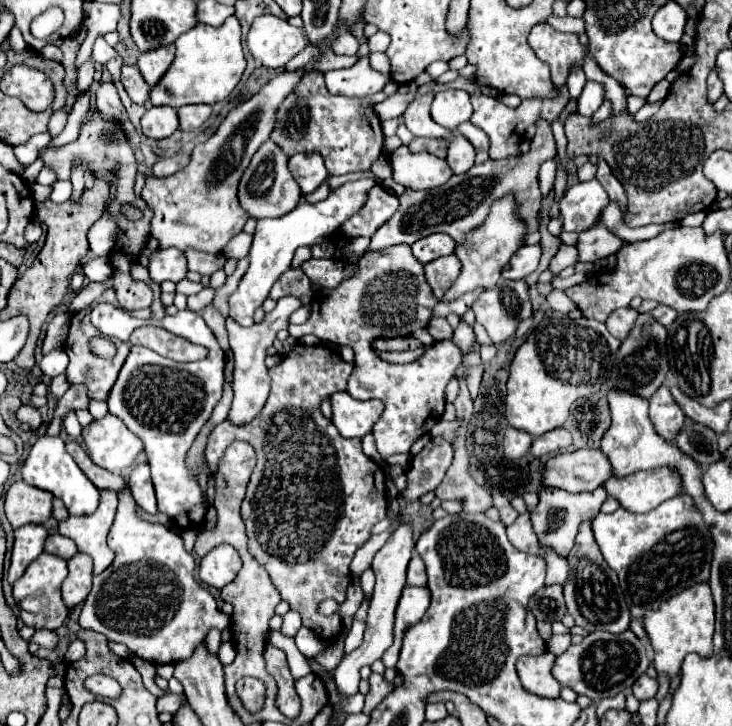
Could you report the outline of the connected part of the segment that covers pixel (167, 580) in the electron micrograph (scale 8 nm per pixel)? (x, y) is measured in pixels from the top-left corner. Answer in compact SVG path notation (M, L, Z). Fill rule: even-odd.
M125 480L125 486L119 490L117 516L107 536L115 560L93 578L93 590L83 604L79 624L125 644L141 660L157 665L176 663L191 658L213 626L229 628L231 618L219 612L209 590L195 582L195 560L185 550L183 538L163 524L139 518L135 508L137 502ZM141 626L165 626L165 630L143 634Z

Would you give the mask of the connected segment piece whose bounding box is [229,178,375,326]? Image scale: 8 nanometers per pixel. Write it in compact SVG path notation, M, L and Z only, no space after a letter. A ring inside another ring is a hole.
M369 178L347 182L331 190L331 194L321 202L315 202L315 204L301 202L295 210L291 210L291 214L285 214L281 218L265 218L257 222L257 230L253 234L253 246L249 252L251 264L237 292L229 296L229 314L237 320L237 324L241 326L253 324L255 308L269 296L269 290L275 284L275 280L291 266L295 250L299 246L315 246L329 240L335 234L335 230L339 230L339 226L347 222L367 202L367 194L373 186L375 186L375 180L369 180Z

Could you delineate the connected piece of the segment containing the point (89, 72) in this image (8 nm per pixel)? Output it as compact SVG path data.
M89 58L89 60L79 68L79 92L87 90L87 88L93 84L93 72L95 72L93 58Z

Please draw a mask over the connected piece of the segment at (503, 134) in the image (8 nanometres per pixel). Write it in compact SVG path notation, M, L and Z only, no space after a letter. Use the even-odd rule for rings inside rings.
M567 85L555 86L554 88L557 91L555 98L529 98L529 100L523 100L519 108L509 108L503 102L497 102L491 96L471 94L471 104L473 104L471 124L475 124L477 128L481 128L489 136L489 140L491 140L491 148L489 148L491 158L511 158L511 156L517 156L519 154L517 142L521 141L519 136L522 136L531 124L535 124L543 116L541 114L543 108L551 108L551 120L555 120L563 112L565 104L569 102ZM561 88L563 88L563 92L559 92Z

